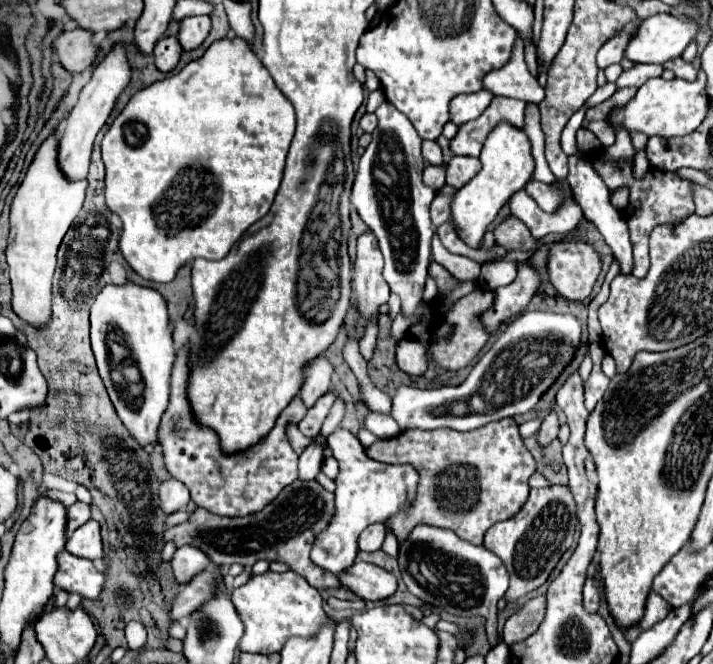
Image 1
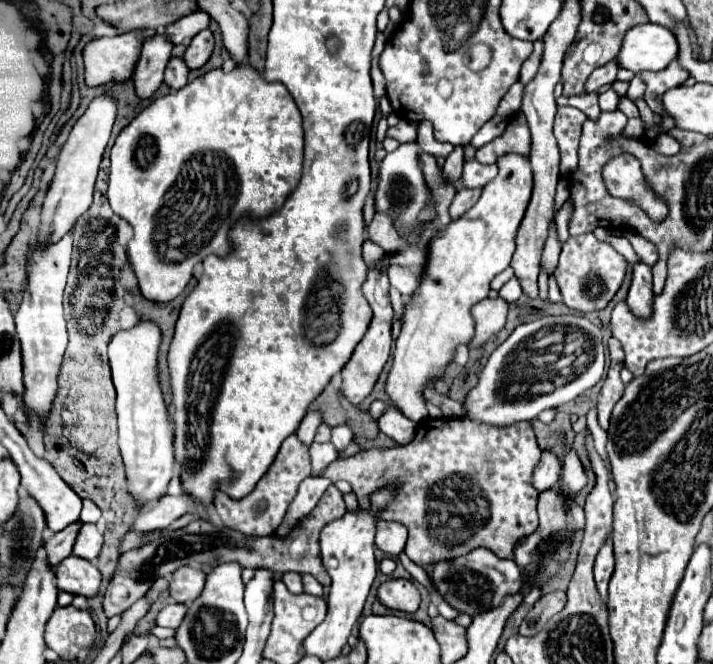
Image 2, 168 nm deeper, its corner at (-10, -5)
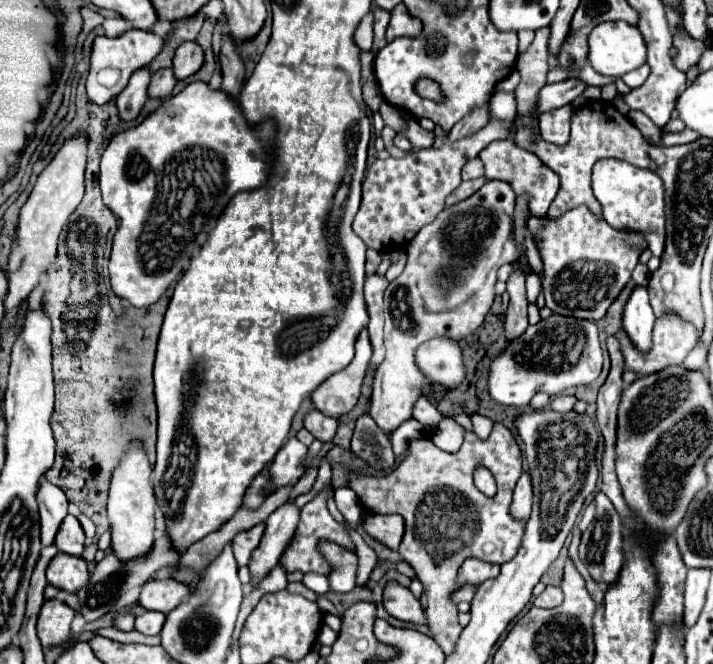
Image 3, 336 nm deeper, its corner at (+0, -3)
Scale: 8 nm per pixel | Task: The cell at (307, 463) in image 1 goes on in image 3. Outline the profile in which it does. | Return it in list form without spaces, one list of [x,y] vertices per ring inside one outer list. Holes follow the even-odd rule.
[[[284,503],[278,507],[266,521],[266,531],[260,541],[260,547],[254,551],[250,561],[250,573],[252,573],[252,585],[256,587],[280,561],[280,555],[284,553],[284,547],[288,539],[294,535],[298,527],[300,511],[292,503]]]

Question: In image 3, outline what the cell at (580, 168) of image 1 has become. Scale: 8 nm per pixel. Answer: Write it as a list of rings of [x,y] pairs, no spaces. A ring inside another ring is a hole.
[[[636,287],[624,309],[624,331],[634,347],[642,353],[648,353],[648,349],[652,349],[654,321],[656,317],[648,303],[648,291],[644,287]]]

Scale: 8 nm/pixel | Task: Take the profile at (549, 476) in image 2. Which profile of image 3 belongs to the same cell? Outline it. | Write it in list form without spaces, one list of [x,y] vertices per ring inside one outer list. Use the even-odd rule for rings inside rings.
[[[522,473],[522,477],[518,479],[518,485],[514,489],[514,499],[512,499],[512,505],[510,505],[510,513],[512,513],[512,517],[516,517],[520,521],[528,521],[530,507],[532,507],[530,475]]]

